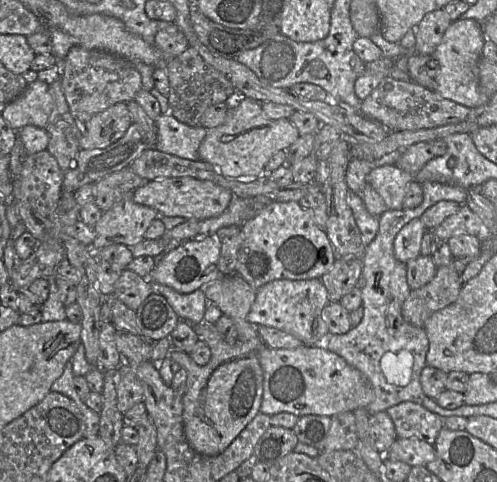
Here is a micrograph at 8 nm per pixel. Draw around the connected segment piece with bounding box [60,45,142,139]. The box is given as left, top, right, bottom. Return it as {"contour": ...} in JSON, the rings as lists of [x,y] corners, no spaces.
{"contour":[[[79,45],[69,50],[60,80],[79,139],[85,134],[87,124],[95,114],[114,104],[134,100],[136,93],[142,89],[141,74],[132,62],[105,51],[89,50]]]}

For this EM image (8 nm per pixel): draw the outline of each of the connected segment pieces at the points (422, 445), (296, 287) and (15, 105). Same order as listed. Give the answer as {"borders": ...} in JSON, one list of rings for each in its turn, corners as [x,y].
{"borders":[[[[416,437],[397,438],[389,450],[383,454],[392,461],[405,462],[410,466],[426,466],[435,460],[435,446]]],[[[320,278],[273,280],[256,290],[247,320],[253,325],[270,326],[291,334],[303,345],[321,345],[330,334],[324,320],[324,308],[329,302],[327,289]]],[[[39,79],[27,85],[25,91],[8,103],[1,112],[15,131],[27,125],[45,128],[53,107],[50,87]]]]}

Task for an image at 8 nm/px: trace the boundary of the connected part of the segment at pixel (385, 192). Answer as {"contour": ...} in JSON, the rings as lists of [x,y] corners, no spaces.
{"contour":[[[394,165],[376,167],[366,176],[366,183],[381,196],[388,210],[403,209],[406,187],[413,180],[413,175]]]}

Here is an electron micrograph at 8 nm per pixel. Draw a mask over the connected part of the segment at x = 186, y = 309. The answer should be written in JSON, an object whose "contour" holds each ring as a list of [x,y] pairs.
{"contour":[[[156,282],[151,283],[152,292],[164,296],[180,320],[187,321],[191,325],[202,321],[215,324],[223,314],[215,304],[208,303],[204,289],[182,294],[169,286]]]}

